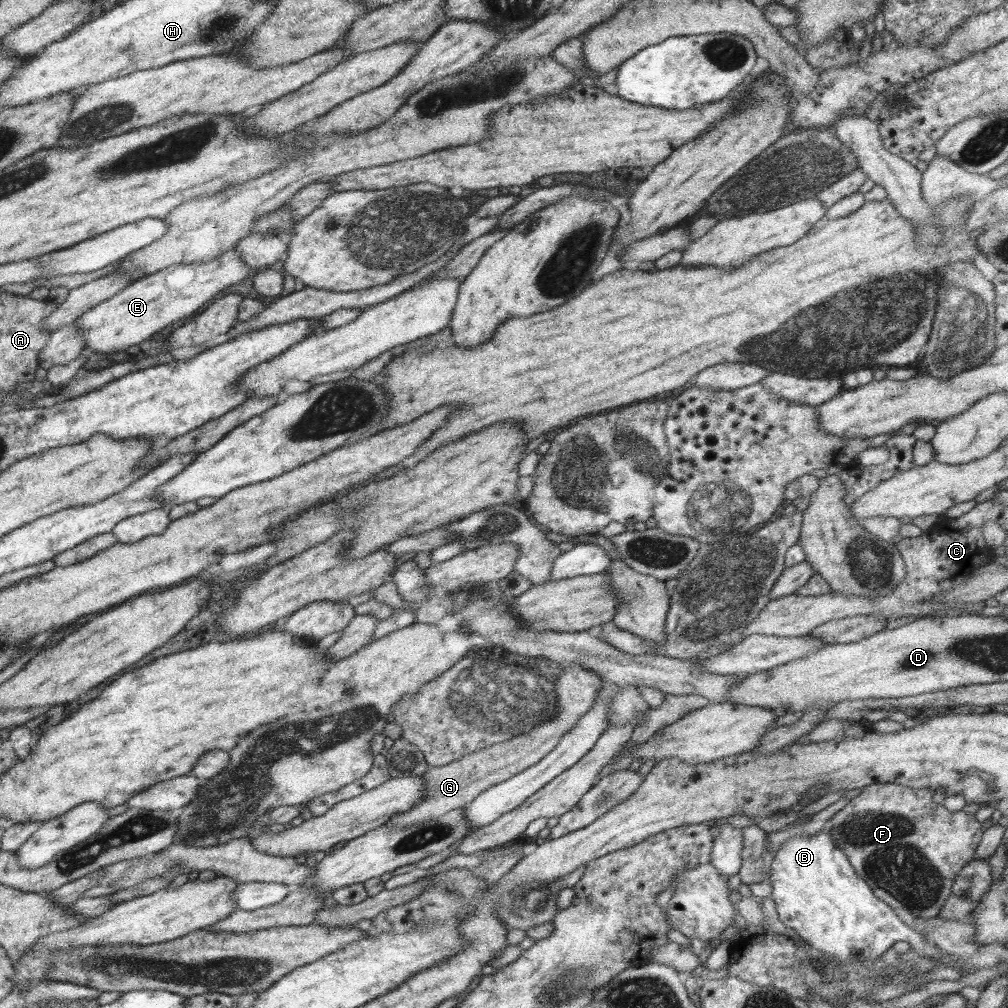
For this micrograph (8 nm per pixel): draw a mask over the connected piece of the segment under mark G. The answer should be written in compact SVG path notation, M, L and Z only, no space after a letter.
M571 664L563 668L562 674L554 680L554 692L556 693L556 715L550 721L542 722L542 725L532 728L528 733L520 733L502 743L494 744L466 755L458 761L445 764L444 766L432 766L420 777L425 778L425 797L420 803L410 807L404 813L394 815L386 826L390 828L410 828L416 824L422 824L438 818L468 805L473 798L476 798L481 792L488 787L494 786L499 782L512 778L515 774L534 766L537 762L542 761L560 742L560 738L571 730L580 720L582 714L588 712L594 702L598 691L604 690L609 684L604 682L600 674L594 671L588 671L579 664Z

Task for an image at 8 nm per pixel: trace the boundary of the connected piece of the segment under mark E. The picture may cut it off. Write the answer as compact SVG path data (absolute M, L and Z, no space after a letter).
M234 248L204 264L174 264L138 278L111 299L79 316L76 320L78 334L88 352L114 353L134 344L141 345L173 322L194 316L204 304L227 292L229 286L242 282L248 273L248 266Z

